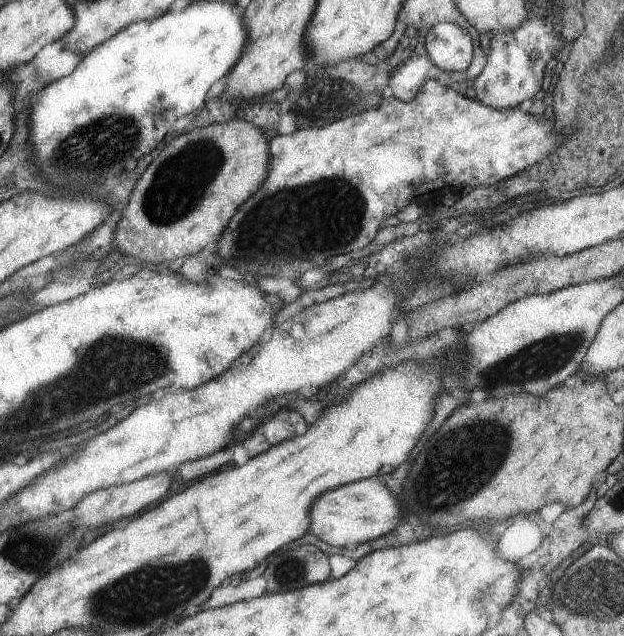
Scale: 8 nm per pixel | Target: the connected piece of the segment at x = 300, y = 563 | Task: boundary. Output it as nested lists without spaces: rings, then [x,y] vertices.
[[[308,544],[274,555],[262,571],[268,592],[286,592],[324,582],[330,578],[329,573],[327,555]]]

